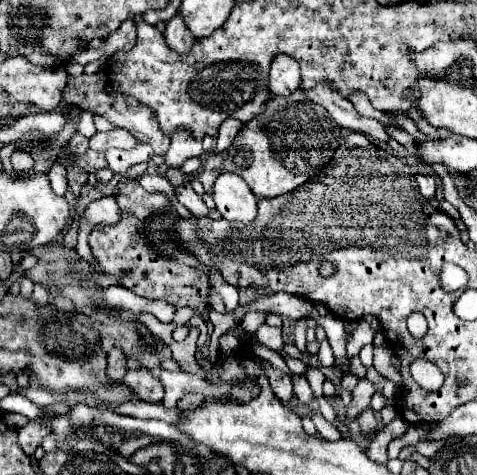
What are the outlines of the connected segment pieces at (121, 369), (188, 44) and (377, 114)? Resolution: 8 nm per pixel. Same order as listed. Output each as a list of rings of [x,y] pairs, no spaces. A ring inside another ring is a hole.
[[[112,348],[108,352],[108,376],[110,382],[122,382],[124,374],[126,374],[126,356],[120,348]]]
[[[176,12],[168,20],[164,36],[166,36],[168,46],[172,46],[174,50],[178,50],[180,54],[188,52],[192,48],[192,42],[194,42],[194,36],[190,34],[190,30],[188,30],[188,26],[186,26],[186,22],[184,22],[184,18],[182,18],[180,12]]]
[[[354,91],[351,93],[349,100],[353,103],[360,115],[377,119],[381,123],[386,123],[401,128],[401,126],[396,124],[396,122],[394,122],[394,120],[392,120],[387,113],[375,109],[366,94]]]

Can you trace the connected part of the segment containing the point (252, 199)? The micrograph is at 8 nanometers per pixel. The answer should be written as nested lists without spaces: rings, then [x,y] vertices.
[[[222,172],[214,182],[214,202],[226,220],[252,222],[258,212],[258,198],[248,184],[232,172]]]

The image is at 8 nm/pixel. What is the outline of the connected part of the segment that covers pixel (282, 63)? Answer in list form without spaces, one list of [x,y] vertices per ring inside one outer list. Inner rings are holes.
[[[278,54],[270,64],[268,88],[276,96],[288,96],[292,90],[300,88],[300,66],[294,58]]]

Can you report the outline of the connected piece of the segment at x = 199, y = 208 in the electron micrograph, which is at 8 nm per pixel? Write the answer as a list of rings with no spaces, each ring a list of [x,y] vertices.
[[[186,182],[186,184],[182,184],[182,186],[178,186],[176,188],[176,198],[178,198],[178,202],[182,204],[182,206],[186,206],[194,216],[208,216],[208,208],[206,208],[206,204],[202,202],[202,198],[194,192],[194,188],[192,188],[192,184],[190,182]]]

